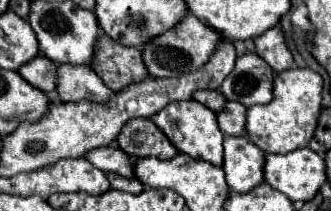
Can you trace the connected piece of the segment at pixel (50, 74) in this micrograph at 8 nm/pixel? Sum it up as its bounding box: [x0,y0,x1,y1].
[18,55,56,93]

